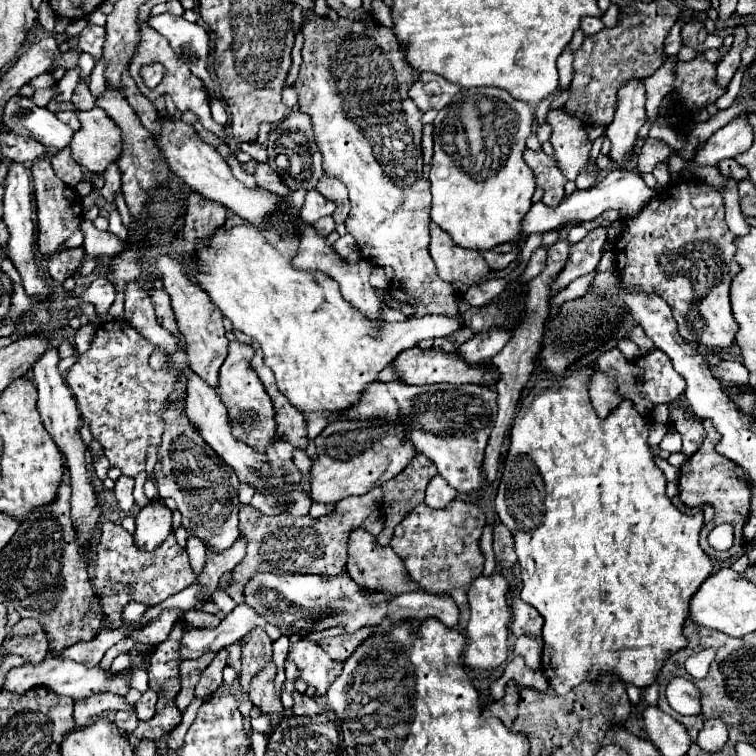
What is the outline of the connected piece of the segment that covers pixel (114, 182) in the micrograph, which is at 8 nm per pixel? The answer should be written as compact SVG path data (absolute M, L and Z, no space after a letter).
M110 165L110 169L106 169L104 173L104 187L100 189L102 197L110 203L114 203L116 195L120 193L120 171L118 171L118 165Z

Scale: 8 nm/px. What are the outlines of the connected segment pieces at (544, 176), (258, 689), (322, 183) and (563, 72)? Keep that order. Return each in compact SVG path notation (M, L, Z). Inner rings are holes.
M532 149L524 151L524 161L536 173L536 185L544 187L542 201L548 207L558 207L558 203L564 197L566 177L560 173L556 161L544 151L532 151Z
M270 663L252 679L248 691L252 705L256 705L262 713L270 717L270 729L264 733L266 739L272 735L276 725L284 719L284 705L280 701L280 695L274 689L274 677L276 677L276 667L274 663Z
M322 175L316 189L328 197L330 201L336 201L336 213L332 215L336 223L344 223L346 217L348 217L348 211L350 211L350 199L348 199L348 189L346 185L336 179L336 177L330 177L330 175Z
M564 49L564 53L558 57L558 73L560 73L560 91L566 91L572 81L572 51Z

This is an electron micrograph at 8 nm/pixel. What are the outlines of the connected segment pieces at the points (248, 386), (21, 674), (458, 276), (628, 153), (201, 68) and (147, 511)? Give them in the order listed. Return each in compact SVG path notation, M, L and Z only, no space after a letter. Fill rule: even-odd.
M232 341L228 349L228 357L220 369L220 385L218 395L222 397L224 405L228 407L230 413L230 425L232 425L232 435L252 449L264 453L268 445L272 445L272 435L274 435L274 409L272 401L260 383L260 377L252 371L250 359L254 357L254 349L250 345L244 345L240 341Z
M44 659L40 663L24 663L20 667L14 667L8 671L6 679L4 679L4 689L16 695L22 695L30 689L36 687L46 687L50 691L54 691L56 695L66 695L72 699L84 699L90 697L94 693L102 693L102 691L110 691L110 693L118 693L118 695L126 695L128 691L128 677L124 677L124 673L120 673L120 677L110 677L110 671L102 671L100 667L92 667L86 669L84 665L72 661L72 659Z
M430 225L432 243L430 243L430 255L436 263L438 275L448 281L464 281L470 285L480 285L488 279L490 267L482 259L480 253L472 253L468 249L460 249L458 245L452 245L452 239L442 229L436 229L436 225Z
M642 79L628 81L618 93L618 109L614 121L606 129L608 139L612 143L608 155L620 169L624 169L630 163L636 147L638 129L646 123L644 103L646 103L646 89Z
M170 13L154 15L148 19L148 25L164 35L172 49L184 57L184 63L190 67L194 75L206 79L206 59L208 59L208 31L198 23L188 23L184 17L176 17Z
M152 501L136 517L134 545L140 551L154 551L172 533L172 511L160 501Z

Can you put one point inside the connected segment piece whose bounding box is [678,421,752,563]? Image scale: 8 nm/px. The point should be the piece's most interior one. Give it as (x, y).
(706, 478)

